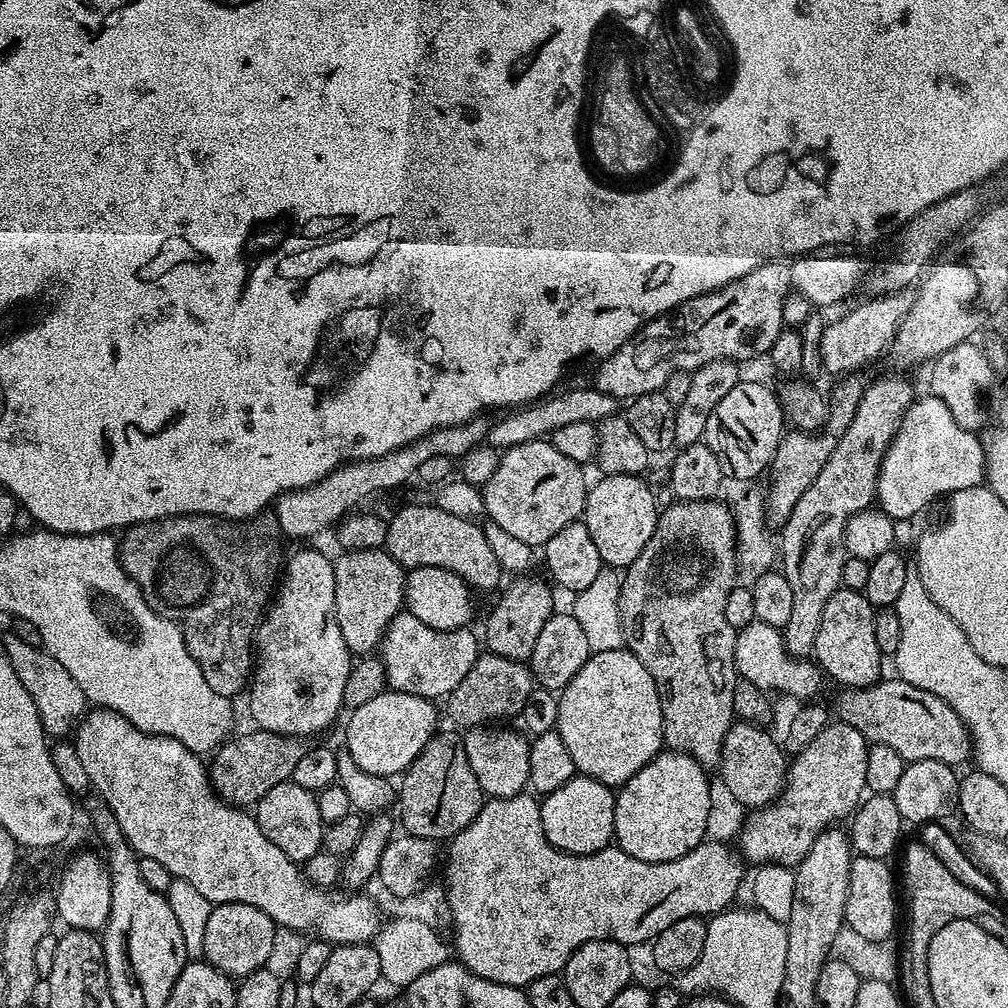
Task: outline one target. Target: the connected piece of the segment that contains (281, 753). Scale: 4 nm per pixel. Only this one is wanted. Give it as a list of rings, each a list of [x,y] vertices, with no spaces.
[[[251,729],[239,736],[235,735],[220,746],[209,765],[209,780],[217,796],[225,803],[236,807],[254,806],[266,792],[282,781],[291,779],[299,759],[308,753],[311,743],[299,736],[284,736],[279,732]]]

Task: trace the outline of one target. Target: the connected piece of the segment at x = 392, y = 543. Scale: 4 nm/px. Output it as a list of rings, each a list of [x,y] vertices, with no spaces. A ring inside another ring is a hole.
[[[431,503],[408,504],[388,520],[384,548],[405,570],[438,566],[461,576],[473,589],[501,587],[502,569],[475,519],[458,518]],[[429,504],[429,505],[428,505]],[[500,584],[500,585],[499,585]]]

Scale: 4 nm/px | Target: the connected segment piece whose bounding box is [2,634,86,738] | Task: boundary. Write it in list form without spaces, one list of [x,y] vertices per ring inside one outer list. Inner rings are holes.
[[[9,634],[2,640],[2,646],[10,658],[10,666],[14,666],[14,674],[18,674],[18,682],[26,686],[26,694],[30,694],[38,710],[45,733],[52,738],[67,737],[80,723],[86,711],[86,697],[80,684],[70,678],[70,670],[66,670],[66,666],[58,662],[58,658],[45,652],[43,647],[26,642],[21,636]]]

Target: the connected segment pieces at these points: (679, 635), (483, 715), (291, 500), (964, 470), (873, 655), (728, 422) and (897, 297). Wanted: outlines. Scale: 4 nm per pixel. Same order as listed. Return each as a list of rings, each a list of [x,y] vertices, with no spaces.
[[[723,499],[703,500],[702,502],[690,502],[681,500],[672,502],[668,509],[661,511],[656,518],[654,534],[650,534],[650,542],[642,546],[642,554],[634,558],[629,568],[623,569],[620,581],[620,613],[622,614],[622,630],[624,642],[629,652],[633,652],[650,670],[650,678],[654,678],[656,689],[660,692],[662,702],[662,722],[664,723],[664,742],[673,752],[687,752],[693,756],[705,769],[712,770],[720,763],[722,754],[722,742],[734,722],[734,686],[738,679],[735,668],[734,642],[736,641],[737,628],[726,622],[726,598],[730,598],[730,590],[737,587],[736,572],[738,573],[738,561],[736,559],[736,518],[731,507],[723,504]]]
[[[486,652],[477,657],[470,673],[462,678],[462,682],[446,698],[448,714],[454,723],[466,730],[504,722],[506,718],[513,719],[519,715],[533,687],[531,669],[523,661]]]
[[[477,418],[468,420],[465,424],[455,424],[449,428],[436,428],[422,440],[415,440],[397,452],[382,454],[377,460],[354,460],[341,464],[326,478],[308,488],[299,488],[293,492],[286,492],[280,497],[278,504],[282,524],[288,528],[297,528],[300,532],[316,532],[319,528],[335,525],[353,510],[359,509],[367,496],[375,492],[384,492],[387,488],[400,488],[409,479],[415,477],[418,466],[426,462],[426,458],[435,456],[450,456],[463,458],[473,448],[483,445],[488,439],[490,429],[487,419]]]
[[[924,394],[924,397],[913,399],[912,405],[900,420],[898,430],[890,442],[884,455],[884,461],[876,483],[876,500],[879,511],[891,516],[893,521],[909,519],[921,515],[931,500],[939,496],[947,497],[958,490],[970,490],[981,487],[986,480],[986,461],[984,459],[984,443],[976,432],[968,432],[958,422],[954,422],[953,414],[947,409],[946,403],[936,396]]]
[[[843,586],[832,595],[830,602],[826,602],[826,610],[822,610],[822,626],[818,626],[814,660],[829,681],[837,680],[837,685],[845,688],[869,688],[881,679],[882,657],[874,638],[876,613],[877,609],[863,592]]]
[[[741,379],[740,383],[714,406],[714,414],[706,422],[703,443],[714,450],[729,477],[752,480],[769,471],[774,454],[785,435],[786,417],[779,395],[756,380]]]
[[[905,291],[880,294],[877,297],[856,307],[823,330],[820,336],[820,358],[828,371],[837,376],[857,373],[889,349],[909,312],[913,297]]]

